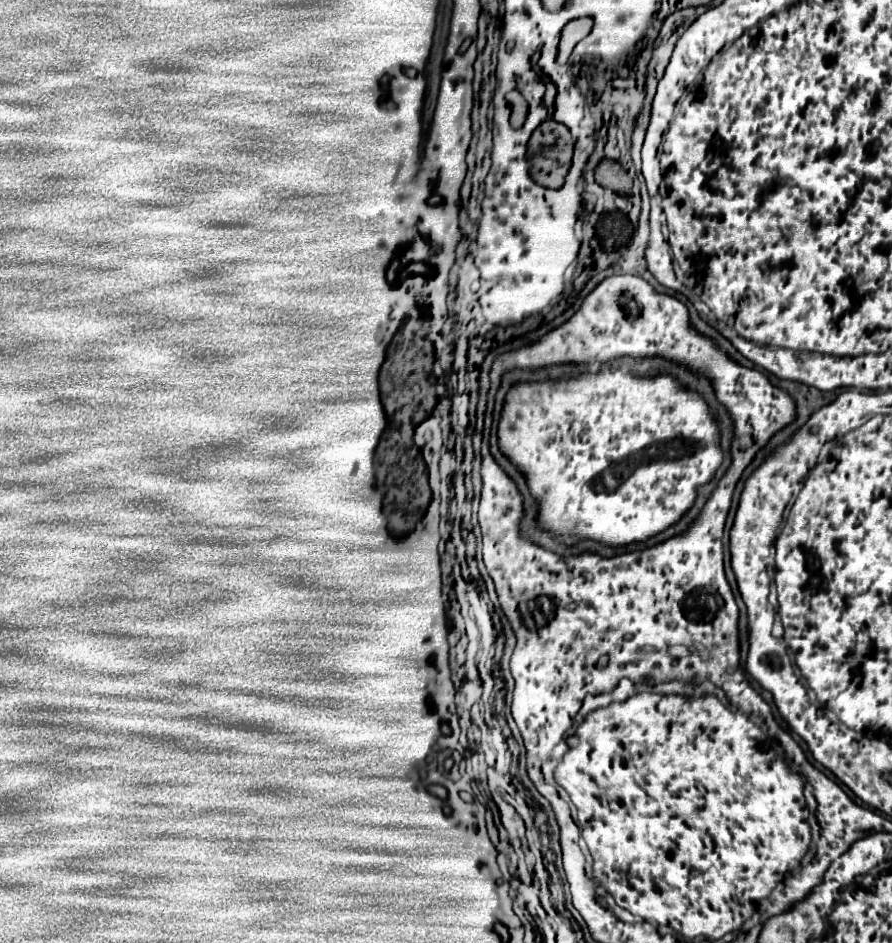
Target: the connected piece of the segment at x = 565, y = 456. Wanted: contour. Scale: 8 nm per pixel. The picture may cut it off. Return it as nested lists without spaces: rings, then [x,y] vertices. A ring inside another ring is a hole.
[[[601,368],[597,372],[583,372],[577,376],[567,376],[559,380],[547,380],[547,382],[517,382],[509,388],[509,394],[505,396],[501,420],[499,420],[499,450],[503,456],[509,458],[509,462],[525,476],[527,488],[531,496],[537,502],[537,526],[543,532],[549,532],[557,538],[559,544],[575,546],[583,540],[593,540],[599,544],[605,544],[609,548],[621,548],[633,542],[645,542],[669,526],[677,524],[695,504],[699,486],[711,482],[723,462],[721,454],[721,424],[717,416],[711,412],[711,406],[707,400],[695,392],[687,390],[683,384],[679,384],[669,374],[657,374],[653,378],[643,378],[639,374],[633,374],[631,370],[621,368]]]

